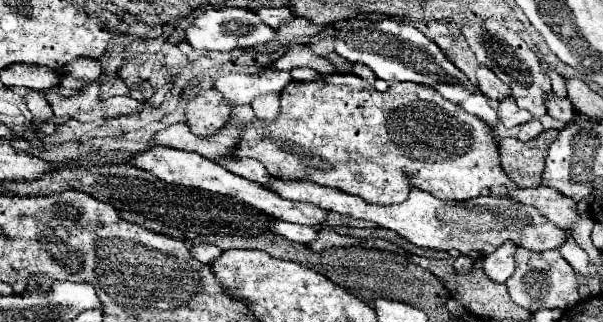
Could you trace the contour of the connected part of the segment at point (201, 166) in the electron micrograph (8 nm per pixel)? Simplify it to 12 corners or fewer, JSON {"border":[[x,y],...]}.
{"border":[[149,147],[131,165],[161,181],[235,197],[271,217],[323,225],[325,209],[295,203],[171,147]]}

